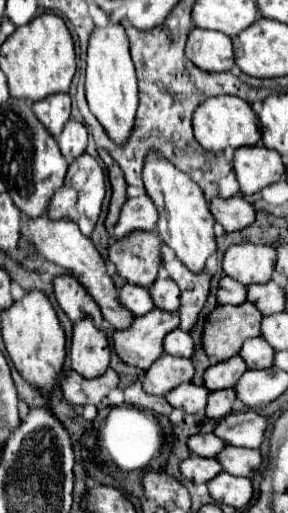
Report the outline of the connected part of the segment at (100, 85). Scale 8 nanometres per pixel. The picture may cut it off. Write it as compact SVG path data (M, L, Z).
M111 22L105 28L95 28L87 48L87 72L85 72L85 96L89 110L103 126L105 134L117 146L123 146L135 124L137 112L137 76L129 54L129 40L121 24Z

